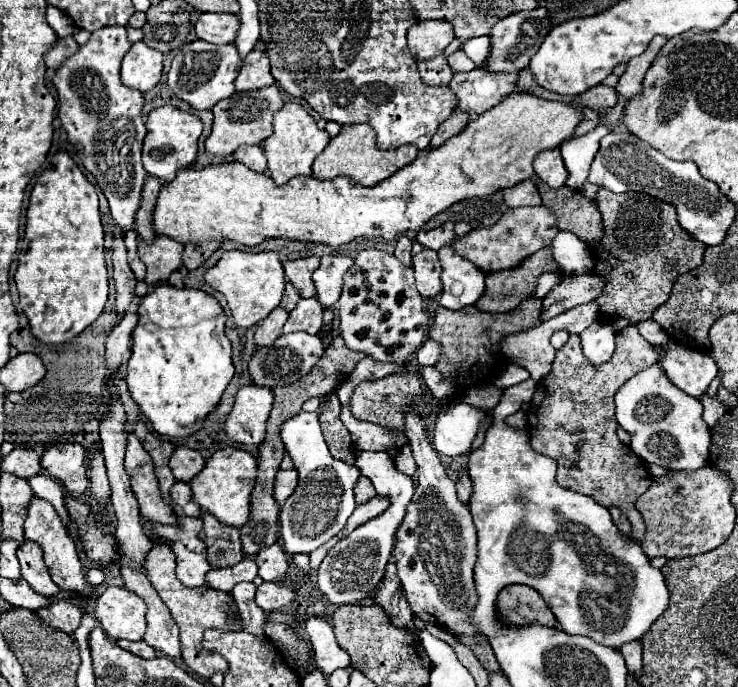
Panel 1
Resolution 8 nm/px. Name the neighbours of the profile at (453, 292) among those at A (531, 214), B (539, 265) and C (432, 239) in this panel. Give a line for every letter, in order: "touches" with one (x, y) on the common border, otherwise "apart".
A: touches (468, 259)
B: touches (485, 289)
C: touches (444, 246)

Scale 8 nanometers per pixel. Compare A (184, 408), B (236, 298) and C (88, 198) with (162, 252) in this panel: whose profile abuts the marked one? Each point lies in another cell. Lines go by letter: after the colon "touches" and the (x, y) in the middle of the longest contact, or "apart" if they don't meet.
A: touches (158, 284)
B: apart
C: apart

